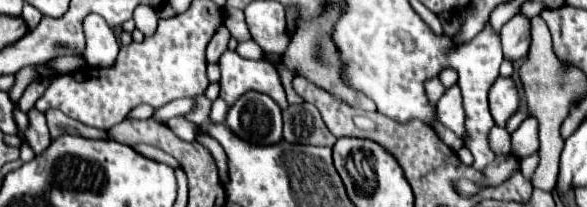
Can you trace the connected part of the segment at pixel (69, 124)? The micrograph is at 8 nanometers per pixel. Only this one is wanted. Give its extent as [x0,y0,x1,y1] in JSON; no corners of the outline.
[48,109,106,139]

